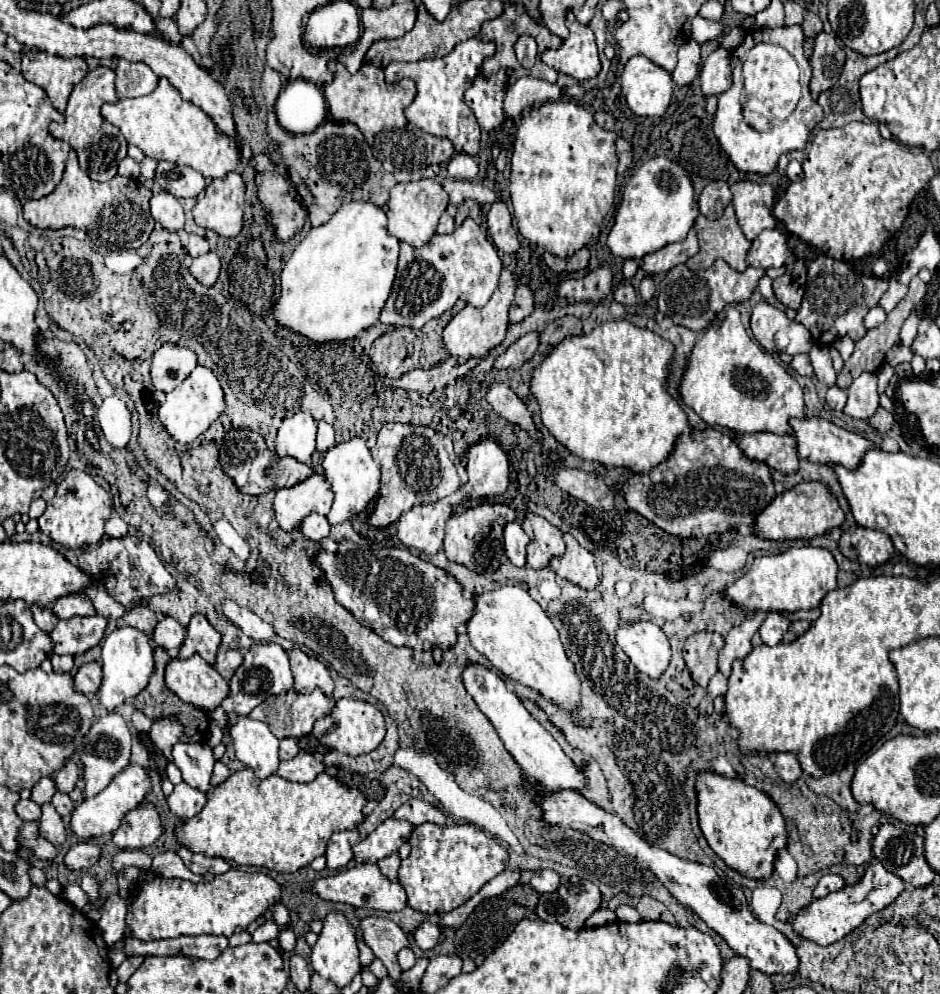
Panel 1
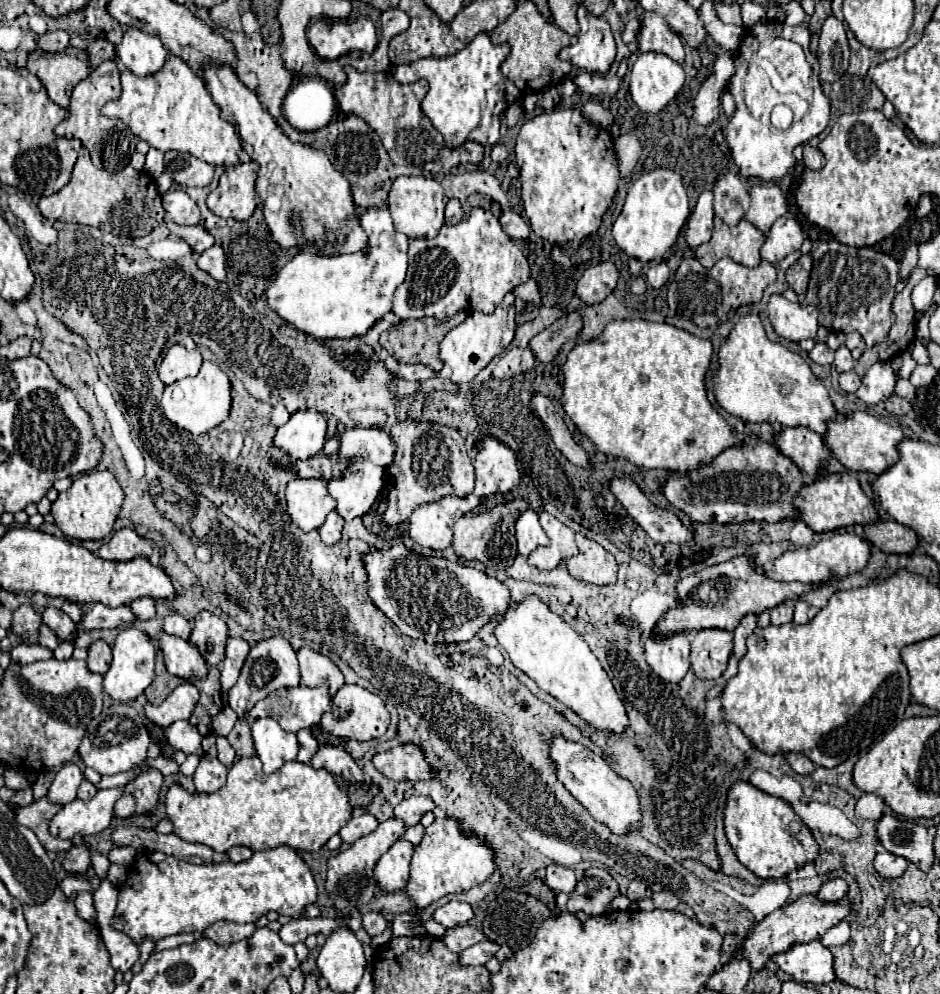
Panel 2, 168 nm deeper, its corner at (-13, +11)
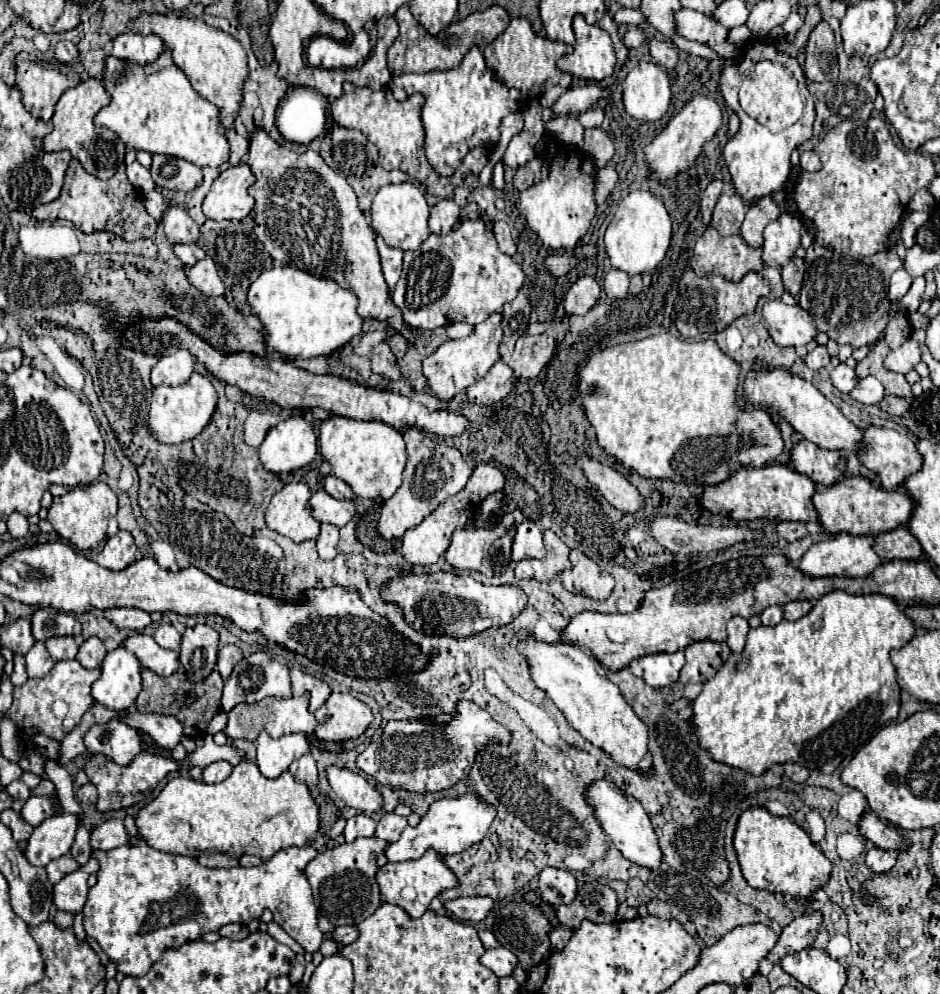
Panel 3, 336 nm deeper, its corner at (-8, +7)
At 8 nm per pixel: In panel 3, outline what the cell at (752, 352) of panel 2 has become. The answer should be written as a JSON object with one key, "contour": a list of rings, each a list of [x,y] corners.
{"contour":[[[757,365],[749,373],[743,395],[753,405],[767,405],[777,409],[797,433],[801,433],[807,441],[819,445],[821,449],[849,449],[859,451],[863,447],[863,431],[855,427],[819,389],[815,389],[809,381],[801,377],[791,377],[791,373],[783,373],[783,369],[759,369]]]}

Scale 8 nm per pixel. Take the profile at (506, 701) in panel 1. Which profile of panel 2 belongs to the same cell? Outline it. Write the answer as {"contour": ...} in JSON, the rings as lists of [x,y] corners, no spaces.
{"contour":[[[554,735],[550,737],[548,745],[550,745],[550,761],[556,767],[558,781],[572,793],[574,799],[578,799],[588,809],[588,813],[594,819],[608,825],[612,833],[618,835],[628,833],[630,829],[638,829],[640,825],[638,795],[626,779],[618,777],[600,755],[596,755],[594,751],[576,741],[568,741],[562,735]]]}

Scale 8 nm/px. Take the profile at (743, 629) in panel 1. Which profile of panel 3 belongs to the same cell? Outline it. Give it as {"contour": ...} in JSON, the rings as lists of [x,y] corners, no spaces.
{"contour":[[[735,615],[733,619],[727,621],[727,645],[729,645],[731,651],[735,651],[735,653],[743,651],[745,639],[747,639],[747,631],[749,631],[747,619]]]}

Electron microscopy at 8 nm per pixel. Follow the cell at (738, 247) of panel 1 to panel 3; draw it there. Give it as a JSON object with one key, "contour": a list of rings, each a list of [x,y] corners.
{"contour":[[[713,227],[699,237],[693,257],[691,269],[699,275],[723,275],[727,281],[741,281],[751,271],[763,269],[761,249],[753,249],[743,243],[741,235],[721,237]]]}

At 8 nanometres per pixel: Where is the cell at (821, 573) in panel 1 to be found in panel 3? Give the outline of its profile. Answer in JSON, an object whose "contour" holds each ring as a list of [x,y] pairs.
{"contour":[[[839,533],[827,541],[811,545],[811,549],[803,555],[799,561],[799,569],[811,577],[869,577],[883,561],[873,549],[875,537],[871,535],[851,535],[851,533]]]}

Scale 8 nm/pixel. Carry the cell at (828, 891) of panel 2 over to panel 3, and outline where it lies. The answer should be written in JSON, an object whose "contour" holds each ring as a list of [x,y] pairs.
{"contour":[[[813,911],[813,913],[805,913],[803,917],[793,919],[787,927],[783,927],[779,941],[775,943],[775,947],[767,953],[767,961],[771,963],[779,963],[779,957],[791,955],[791,953],[799,953],[801,949],[809,947],[815,941],[817,929],[821,925],[821,913]]]}

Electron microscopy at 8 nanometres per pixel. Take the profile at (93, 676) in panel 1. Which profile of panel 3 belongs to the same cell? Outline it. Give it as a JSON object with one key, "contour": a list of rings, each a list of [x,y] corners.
{"contour":[[[89,637],[79,645],[77,661],[87,669],[95,669],[95,667],[101,667],[105,655],[107,655],[107,649],[105,649],[103,641],[97,637]]]}

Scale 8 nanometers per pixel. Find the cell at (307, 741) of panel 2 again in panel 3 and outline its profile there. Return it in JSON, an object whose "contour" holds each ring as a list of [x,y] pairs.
{"contour":[[[307,755],[307,757],[293,761],[289,771],[297,781],[305,781],[309,785],[309,789],[317,787],[317,765],[315,765],[313,755]]]}

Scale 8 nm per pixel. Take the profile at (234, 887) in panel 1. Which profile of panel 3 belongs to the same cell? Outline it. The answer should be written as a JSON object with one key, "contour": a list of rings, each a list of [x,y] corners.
{"contour":[[[131,837],[127,845],[109,849],[109,851],[91,851],[91,857],[99,861],[97,883],[89,887],[87,905],[83,907],[83,927],[91,939],[107,953],[107,957],[117,963],[117,971],[143,977],[153,963],[157,963],[167,949],[179,949],[183,943],[201,939],[209,931],[219,931],[223,925],[239,923],[247,925],[253,919],[259,919],[263,909],[271,909],[273,921],[279,923],[307,953],[315,953],[321,947],[323,933],[317,927],[317,907],[313,903],[311,885],[303,869],[319,853],[311,845],[289,847],[275,853],[259,867],[235,867],[235,869],[209,869],[199,865],[191,857],[173,855],[157,851],[147,845],[141,837]]]}

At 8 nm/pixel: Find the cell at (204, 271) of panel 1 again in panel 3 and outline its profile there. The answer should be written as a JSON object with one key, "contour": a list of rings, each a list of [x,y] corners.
{"contour":[[[205,257],[199,263],[195,263],[189,269],[189,283],[195,289],[199,289],[203,295],[209,295],[209,297],[217,297],[217,295],[225,293],[225,285],[219,279],[217,267],[215,267],[215,263],[209,257]]]}

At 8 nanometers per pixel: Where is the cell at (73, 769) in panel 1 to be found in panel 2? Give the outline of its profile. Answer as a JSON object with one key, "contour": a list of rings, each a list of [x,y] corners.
{"contour":[[[76,763],[62,765],[62,769],[56,773],[56,777],[54,777],[54,781],[48,789],[50,801],[56,801],[56,803],[74,801],[76,799],[76,789],[82,781],[84,781],[84,773],[80,771],[80,767]]]}

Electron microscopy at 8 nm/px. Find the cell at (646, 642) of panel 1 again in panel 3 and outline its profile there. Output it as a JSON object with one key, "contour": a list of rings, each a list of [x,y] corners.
{"contour":[[[683,651],[675,653],[655,653],[639,659],[639,665],[643,669],[643,681],[649,687],[669,687],[679,679],[679,671],[685,665]]]}

